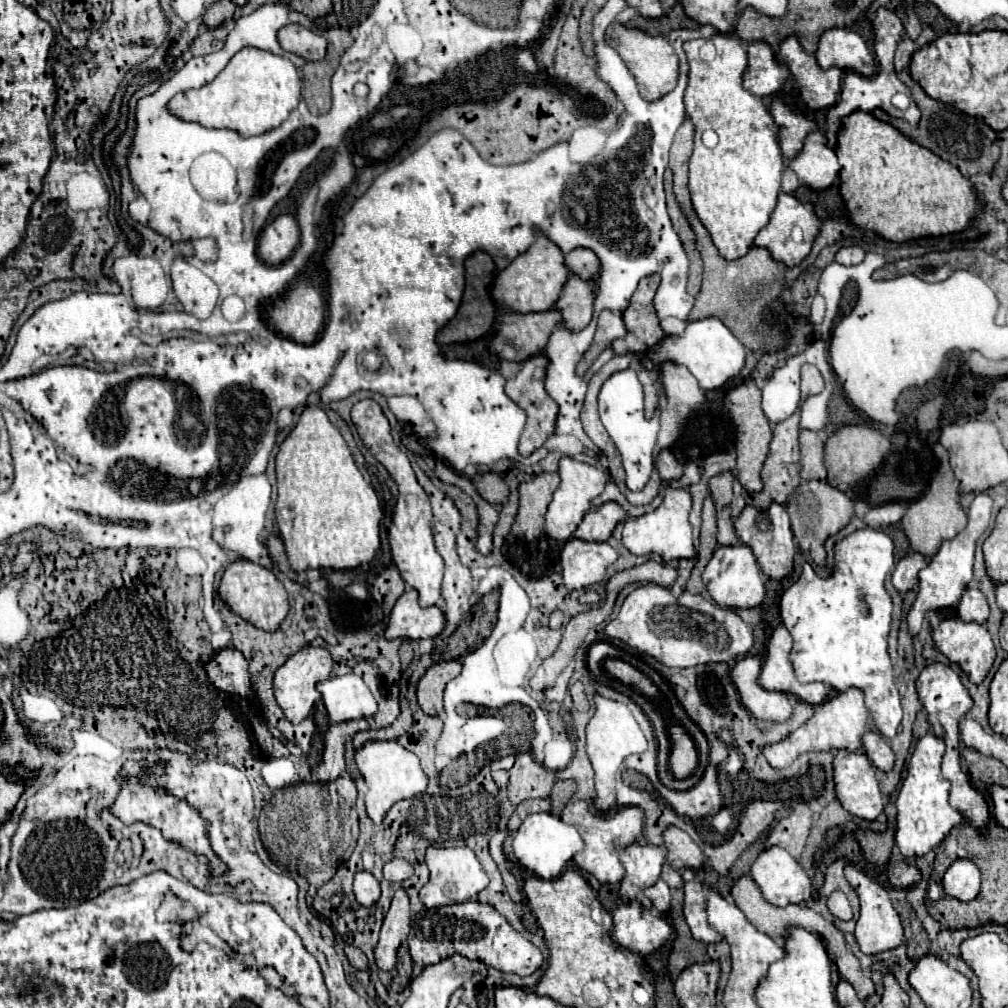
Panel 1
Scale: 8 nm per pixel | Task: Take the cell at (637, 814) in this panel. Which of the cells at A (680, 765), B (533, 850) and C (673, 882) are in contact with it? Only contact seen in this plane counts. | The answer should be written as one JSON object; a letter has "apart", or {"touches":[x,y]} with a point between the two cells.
{"A":"apart","B":{"touches":[579,851]},"C":"apart"}

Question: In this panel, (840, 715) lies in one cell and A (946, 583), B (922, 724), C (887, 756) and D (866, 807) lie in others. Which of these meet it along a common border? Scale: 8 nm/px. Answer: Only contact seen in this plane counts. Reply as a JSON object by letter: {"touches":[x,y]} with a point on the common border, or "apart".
{"A":"apart","B":"apart","C":{"touches":[861,738]},"D":{"touches":[848,750]}}

